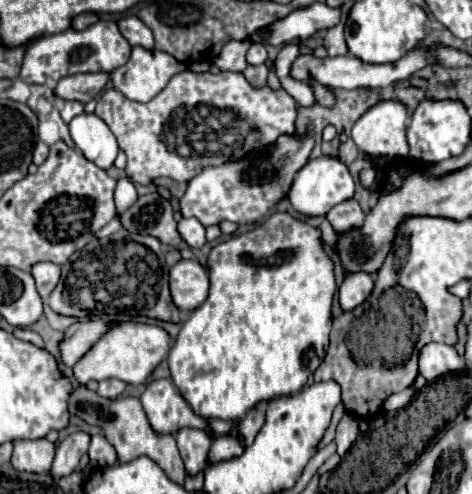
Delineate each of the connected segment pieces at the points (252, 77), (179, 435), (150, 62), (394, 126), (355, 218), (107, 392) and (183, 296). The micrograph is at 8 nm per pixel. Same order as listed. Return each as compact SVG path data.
M259 64L259 66L247 66L243 70L243 76L253 84L253 86L265 86L267 84L267 66Z
M179 428L175 432L175 440L185 462L185 470L189 474L197 474L207 468L207 452L211 446L211 438L205 430L199 428Z
M135 46L129 62L111 72L111 82L115 90L125 94L129 100L149 102L175 74L185 68L187 66L183 62L175 60L175 56L167 52Z
M381 100L371 106L353 126L351 138L369 156L409 156L405 138L409 110L399 100Z
M347 200L347 202L331 208L331 212L327 214L327 220L331 222L331 226L335 228L337 234L343 234L343 232L349 232L351 228L361 228L365 214L363 214L361 206L357 204L357 200Z
M107 378L107 380L101 380L99 382L99 390L97 394L99 396L105 396L105 398L119 398L125 390L125 382L123 380L117 380L117 378Z
M179 260L169 272L169 286L175 306L191 312L207 298L209 276L197 260Z

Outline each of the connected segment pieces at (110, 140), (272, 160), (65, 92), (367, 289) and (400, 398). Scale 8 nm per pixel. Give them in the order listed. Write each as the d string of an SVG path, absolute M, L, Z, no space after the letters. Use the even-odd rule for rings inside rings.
M79 114L69 122L71 138L77 150L99 168L107 170L119 152L117 140L109 126L95 114Z
M281 136L275 154L267 158L247 158L243 162L227 162L221 166L209 166L199 172L189 184L181 198L183 218L197 218L203 226L231 220L235 224L259 222L289 190L293 176L305 166L307 156L313 148L313 138Z
M105 72L67 76L57 82L55 96L59 96L61 100L77 100L81 104L87 104L105 88L107 80L109 80L109 74Z
M355 272L355 274L347 276L345 282L339 288L341 308L343 310L353 310L359 304L363 304L367 300L367 296L371 296L373 286L375 286L375 280L367 272Z
M409 387L403 392L391 395L383 403L383 411L392 413L398 411L409 404L416 393L417 391L414 387Z

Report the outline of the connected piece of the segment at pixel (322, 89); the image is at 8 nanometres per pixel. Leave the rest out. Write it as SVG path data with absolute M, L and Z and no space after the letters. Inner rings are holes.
M311 80L309 84L313 88L313 94L315 94L315 100L317 100L319 106L323 106L323 108L333 108L335 106L335 94L333 94L331 88L319 84L317 80Z

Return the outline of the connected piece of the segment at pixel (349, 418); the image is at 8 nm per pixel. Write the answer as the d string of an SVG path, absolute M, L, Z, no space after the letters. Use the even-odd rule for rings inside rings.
M345 412L345 416L341 418L341 422L337 424L337 430L335 430L335 442L337 442L339 456L345 456L345 452L355 442L357 434L359 434L359 418L353 416L351 412Z

